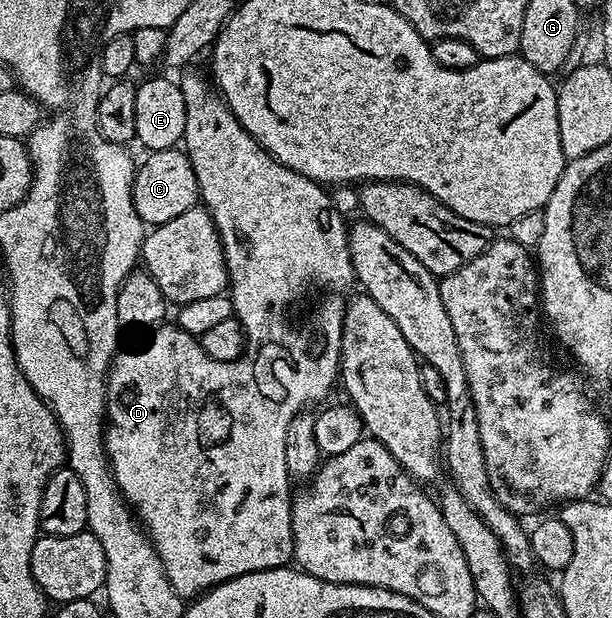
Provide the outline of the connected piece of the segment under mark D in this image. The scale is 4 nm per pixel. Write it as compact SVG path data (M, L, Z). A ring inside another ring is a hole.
M187 72L186 78L181 78L180 84L184 95L184 106L187 108L187 125L183 133L182 141L184 142L185 152L190 154L190 162L192 163L192 171L196 171L196 179L198 180L198 195L201 204L210 213L210 218L214 220L214 225L218 229L218 233L222 236L222 247L226 250L226 265L254 265L254 277L258 277L258 297L250 297L250 330L244 334L244 351L235 361L217 361L212 359L204 351L201 340L193 337L191 333L186 333L183 329L179 329L177 324L162 323L157 326L149 334L150 342L147 343L143 349L130 349L119 352L114 360L110 362L110 372L106 383L106 419L108 424L104 429L104 436L106 438L106 459L110 462L110 473L114 476L114 481L118 485L118 492L121 493L123 499L126 500L127 505L130 506L133 516L140 522L141 528L145 529L146 536L154 544L154 550L160 555L164 571L168 575L168 579L172 583L172 587L178 592L179 597L183 599L193 599L206 592L207 589L214 589L216 586L236 579L245 573L255 573L256 571L264 571L265 569L280 569L291 564L294 555L294 536L292 535L292 519L290 518L290 507L292 504L292 478L290 472L286 470L286 440L288 439L288 425L292 423L292 419L296 419L296 415L303 412L307 407L314 407L310 405L321 406L327 400L326 396L333 391L334 385L336 389L336 382L340 377L340 366L342 364L342 324L346 318L346 302L348 294L351 292L350 284L355 284L356 278L354 276L354 267L352 259L350 258L350 234L348 232L347 218L340 216L336 211L336 207L332 203L329 192L318 182L308 179L304 175L300 175L296 171L292 171L288 167L284 167L275 159L266 149L263 149L258 144L256 139L252 139L252 135L248 135L248 131L244 131L244 127L236 119L236 115L230 113L230 109L226 105L226 100L222 98L222 94L217 92L215 86L209 80L206 81L198 73Z

